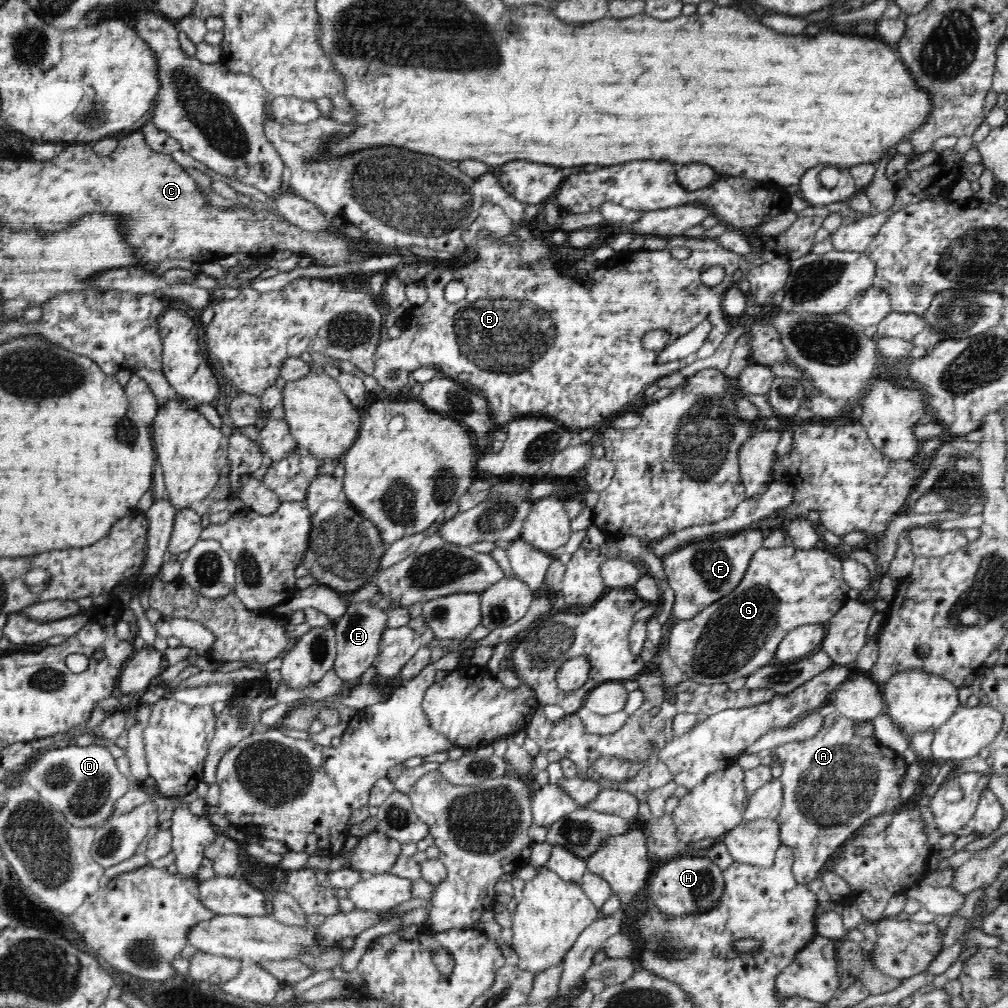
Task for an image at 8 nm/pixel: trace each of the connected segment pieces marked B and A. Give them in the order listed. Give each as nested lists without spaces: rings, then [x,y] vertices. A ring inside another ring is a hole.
[[[484,206],[482,214],[479,214],[478,218],[464,230],[462,234],[462,242],[464,244],[464,249],[469,250],[473,260],[468,265],[460,266],[459,268],[436,268],[434,271],[426,273],[421,280],[424,280],[424,286],[428,291],[428,300],[420,306],[411,306],[400,318],[399,325],[401,326],[401,334],[398,338],[389,339],[384,338],[377,344],[376,350],[373,354],[373,361],[375,364],[373,370],[373,376],[376,378],[378,384],[390,392],[390,394],[397,395],[397,393],[402,389],[403,386],[408,384],[408,377],[411,372],[418,370],[418,368],[424,368],[426,366],[431,366],[440,372],[440,375],[446,376],[460,382],[461,384],[467,385],[470,388],[478,390],[485,399],[488,401],[489,413],[493,417],[493,421],[496,427],[500,427],[507,422],[522,419],[523,417],[537,417],[537,418],[548,418],[555,420],[558,424],[562,424],[564,427],[574,426],[574,428],[592,428],[596,424],[606,424],[608,418],[616,416],[618,413],[626,413],[626,406],[630,406],[634,400],[638,400],[638,396],[644,393],[647,386],[654,384],[658,378],[663,376],[668,376],[676,370],[680,370],[683,366],[696,362],[696,360],[702,360],[702,358],[708,358],[712,356],[718,346],[722,344],[722,340],[728,336],[732,328],[732,322],[729,317],[725,314],[722,308],[722,302],[724,300],[725,293],[732,287],[732,275],[735,270],[738,270],[738,264],[740,264],[741,255],[730,250],[726,250],[720,246],[720,243],[716,238],[693,238],[686,237],[684,235],[672,236],[668,239],[670,246],[664,248],[663,250],[637,250],[632,249],[623,250],[620,252],[615,252],[615,254],[603,262],[599,268],[592,272],[593,285],[592,288],[586,288],[582,284],[578,284],[576,280],[568,278],[568,276],[562,276],[558,270],[556,270],[556,247],[548,240],[548,237],[542,237],[539,234],[532,234],[532,230],[528,228],[528,225],[521,225],[518,223],[513,223],[512,219],[508,218],[508,215],[502,214],[502,210],[498,206]],[[478,230],[488,230],[490,233],[489,237],[480,239],[478,238]],[[504,236],[516,236],[520,238],[518,244],[505,244],[502,241]],[[673,246],[684,246],[684,248],[690,248],[691,255],[684,260],[678,260],[670,255],[671,247]],[[712,266],[722,266],[725,270],[725,277],[723,281],[714,287],[708,287],[700,279],[700,274],[706,272],[708,268]],[[451,280],[460,280],[462,284],[466,285],[467,294],[466,298],[461,302],[449,303],[446,298],[444,298],[446,284]],[[708,320],[710,322],[712,329],[708,333],[707,338],[703,342],[703,345],[696,350],[696,352],[688,355],[687,357],[679,360],[674,360],[672,362],[659,364],[658,354],[660,350],[646,350],[642,346],[641,338],[650,332],[651,330],[666,329],[670,333],[670,340],[668,340],[667,346],[674,344],[674,341],[684,334],[688,334],[690,330],[696,328],[700,322]],[[393,372],[398,372],[399,375],[392,379]]]
[[[834,711],[825,716],[819,731],[808,740],[790,742],[772,750],[775,763],[781,763],[783,805],[776,818],[781,844],[793,849],[792,872],[796,882],[807,885],[820,876],[820,870],[840,845],[854,837],[869,818],[893,813],[900,807],[899,783],[908,764],[892,750],[884,749],[876,737],[860,737],[854,733],[856,722]]]

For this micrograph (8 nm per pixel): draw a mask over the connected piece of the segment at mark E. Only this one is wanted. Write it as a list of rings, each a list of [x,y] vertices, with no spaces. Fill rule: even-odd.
[[[370,600],[364,602],[350,602],[346,612],[333,623],[336,630],[337,655],[333,662],[333,669],[340,680],[352,682],[360,678],[368,668],[373,666],[378,656],[382,634],[388,628],[387,608],[372,607]]]

